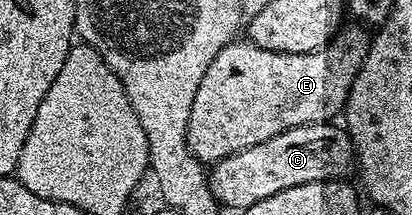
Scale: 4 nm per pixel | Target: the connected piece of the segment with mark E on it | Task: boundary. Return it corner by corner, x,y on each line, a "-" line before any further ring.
343,25
327,46
299,54
272,52
249,40
228,43
216,56
216,60
208,64
208,72
204,72
200,88
196,88
196,100
192,100
192,116
188,116
186,139
194,157
203,164
213,164
244,148
264,144
264,140
288,128
337,119
337,114
339,117
346,109
350,89
364,64
364,56
368,56
372,37
371,31
365,25
353,25

